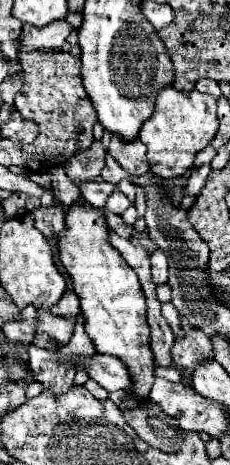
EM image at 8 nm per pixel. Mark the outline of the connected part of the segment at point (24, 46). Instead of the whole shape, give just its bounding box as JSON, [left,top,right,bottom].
[16,22,70,52]

